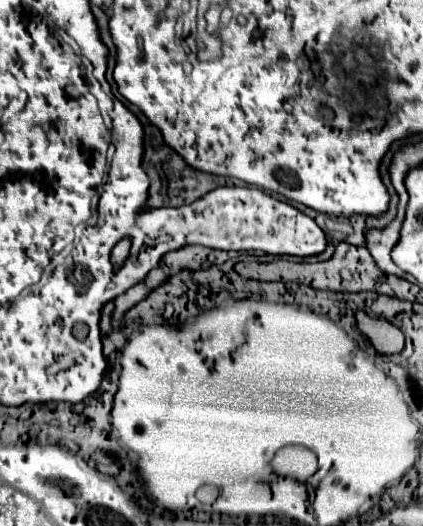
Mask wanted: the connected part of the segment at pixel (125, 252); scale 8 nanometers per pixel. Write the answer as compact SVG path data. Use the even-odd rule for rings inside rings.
M123 238L121 242L117 242L117 246L115 246L113 252L111 252L111 262L113 262L113 266L121 268L123 262L127 260L127 256L129 256L129 250L131 250L131 240L129 240L129 238Z

